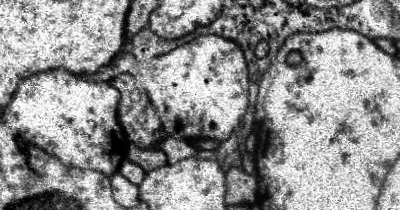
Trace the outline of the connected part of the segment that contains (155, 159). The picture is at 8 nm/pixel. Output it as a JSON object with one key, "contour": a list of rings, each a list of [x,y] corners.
{"contour":[[[130,144],[128,146],[128,160],[132,160],[134,164],[138,164],[146,172],[150,172],[152,168],[158,168],[158,166],[166,164],[166,154],[160,148],[154,148],[154,146],[138,148],[138,146]]]}

